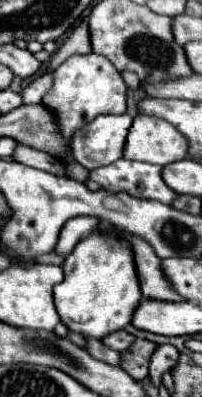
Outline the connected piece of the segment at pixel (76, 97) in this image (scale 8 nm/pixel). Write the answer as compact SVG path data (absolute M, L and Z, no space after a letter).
M87 53L87 55L73 55L55 69L53 87L43 97L41 103L51 111L55 111L59 127L69 143L77 127L85 125L93 117L103 113L125 113L125 93L127 85L121 79L121 73L111 65L111 61L97 53Z

